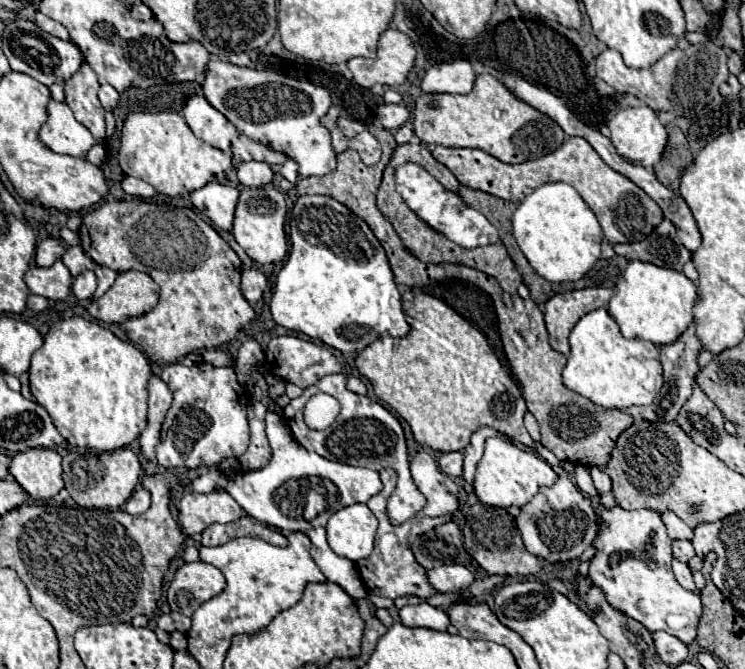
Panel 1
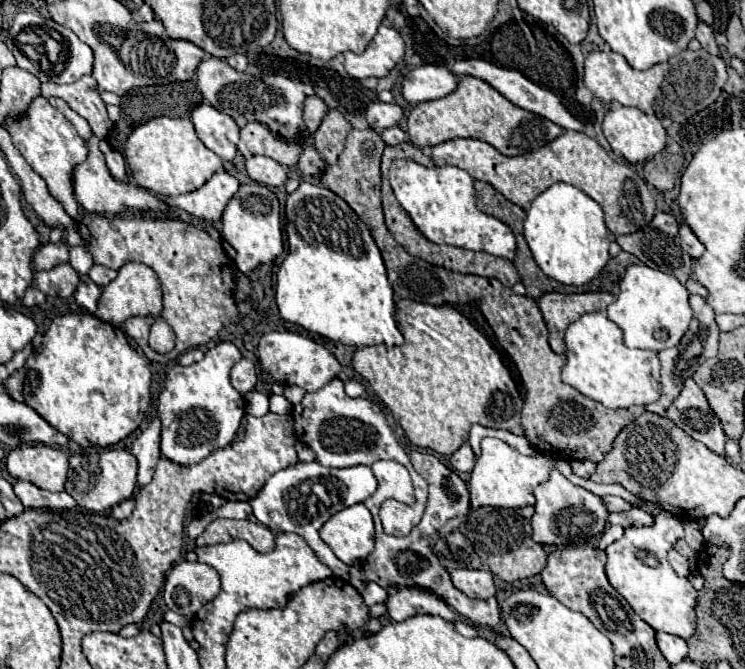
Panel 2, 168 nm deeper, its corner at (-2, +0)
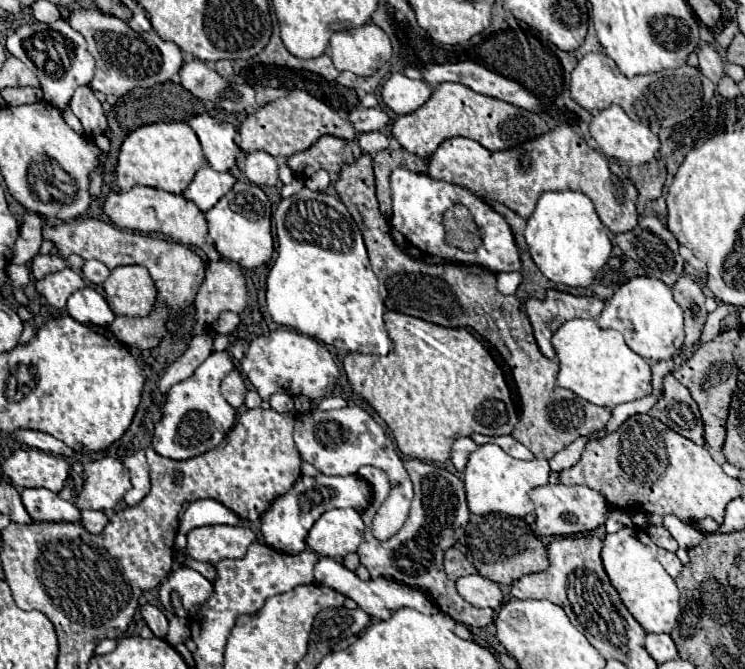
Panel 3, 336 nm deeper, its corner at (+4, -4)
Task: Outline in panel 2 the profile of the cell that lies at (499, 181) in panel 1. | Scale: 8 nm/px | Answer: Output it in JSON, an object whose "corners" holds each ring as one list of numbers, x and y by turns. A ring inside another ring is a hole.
{"corners":[[563,131,541,149,517,157,505,157,495,147,479,139,451,139,439,143,431,149,431,157,437,167,453,165,467,171,473,179,493,185,511,203,523,207,525,211,529,209,529,203,553,183,571,183,603,207,607,229,613,235,635,233,655,215,655,199,637,171,631,165,611,159,611,155,593,137,579,131]]}

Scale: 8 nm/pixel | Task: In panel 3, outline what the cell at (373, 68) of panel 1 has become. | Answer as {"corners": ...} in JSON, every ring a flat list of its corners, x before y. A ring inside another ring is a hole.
{"corners":[[373,23,333,33,329,47,335,69,351,71,359,77,379,71,393,51,387,33]]}

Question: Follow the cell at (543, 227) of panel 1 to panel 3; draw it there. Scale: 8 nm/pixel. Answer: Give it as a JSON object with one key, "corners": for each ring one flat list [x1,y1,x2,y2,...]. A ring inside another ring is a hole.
{"corners":[[547,191,539,197,533,215,527,219,525,241,531,259,553,283,569,287,587,287,597,271,611,257,609,231,595,213,593,201,579,191]]}

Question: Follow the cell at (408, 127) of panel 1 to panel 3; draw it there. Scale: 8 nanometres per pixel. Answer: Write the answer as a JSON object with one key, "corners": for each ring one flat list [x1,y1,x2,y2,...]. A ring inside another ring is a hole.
{"corners":[[379,131,363,133,363,135,359,137,359,145,361,145,363,153,371,153,371,155,375,155,375,153,379,153,379,151,387,149,389,139,387,139,383,133,379,133]]}

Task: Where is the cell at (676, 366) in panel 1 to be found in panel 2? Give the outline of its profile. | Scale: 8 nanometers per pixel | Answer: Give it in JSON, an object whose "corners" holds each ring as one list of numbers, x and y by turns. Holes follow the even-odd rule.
{"corners":[[691,293,689,295,689,303,691,303,691,309,693,309,693,321,687,329,687,333,683,335,681,343,677,347,671,347,671,349,663,349,659,351,659,361,661,361,661,397,659,401,647,405,645,409,651,411,651,413,657,413,657,415,665,415,667,407,675,401,675,397,681,393,683,389,683,381,687,377,691,377,695,373,695,369,707,359,707,357,715,357,717,353,717,341,719,341,719,327,715,323,715,313,711,309,711,305,707,305,705,297,701,295,695,295]]}

